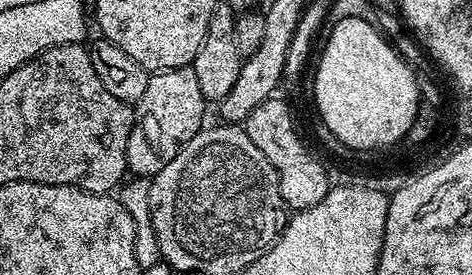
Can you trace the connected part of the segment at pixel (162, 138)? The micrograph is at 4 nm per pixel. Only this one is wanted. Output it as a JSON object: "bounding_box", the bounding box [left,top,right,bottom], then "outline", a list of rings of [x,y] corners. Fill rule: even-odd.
{"bounding_box":[127,66,207,177],"outline":[[[192,66],[150,74],[147,90],[135,105],[133,128],[127,141],[128,170],[137,177],[157,175],[159,169],[179,153],[181,146],[201,130],[206,122],[205,107],[207,101]]]}

